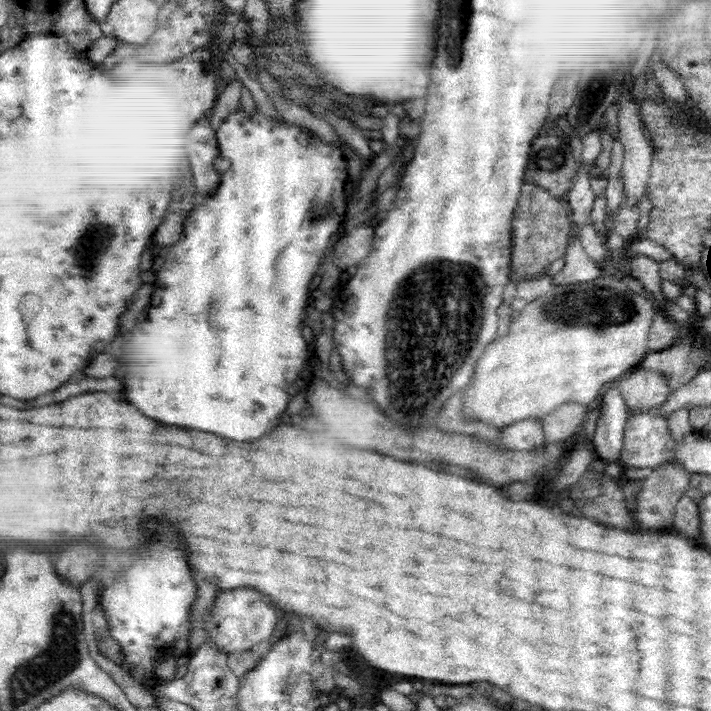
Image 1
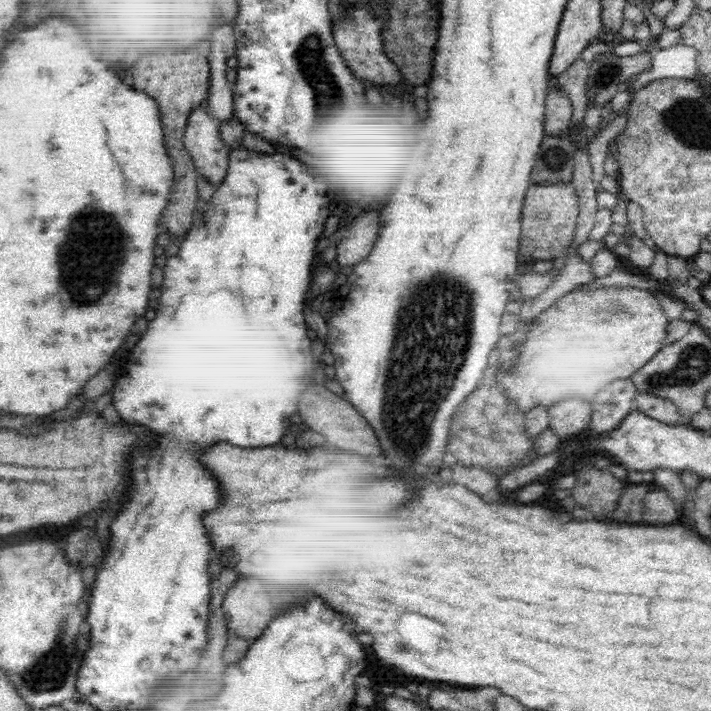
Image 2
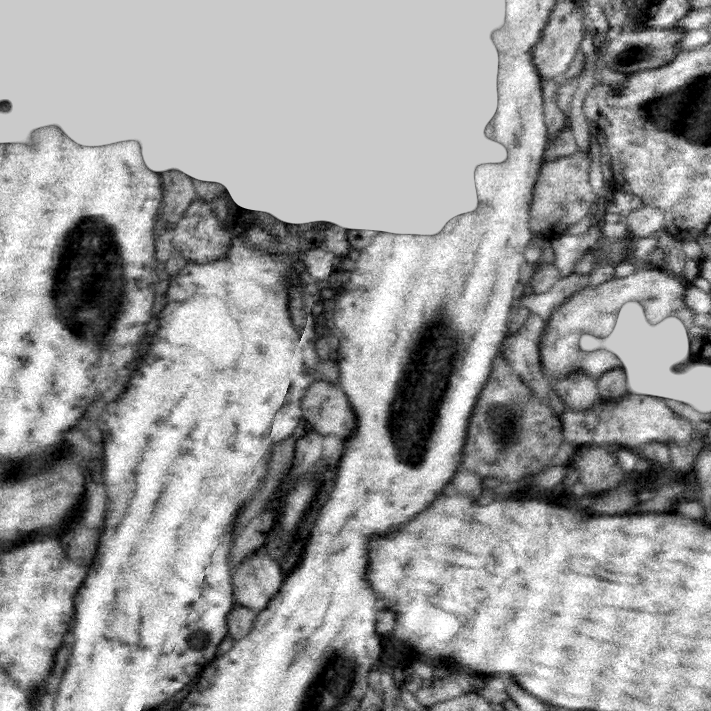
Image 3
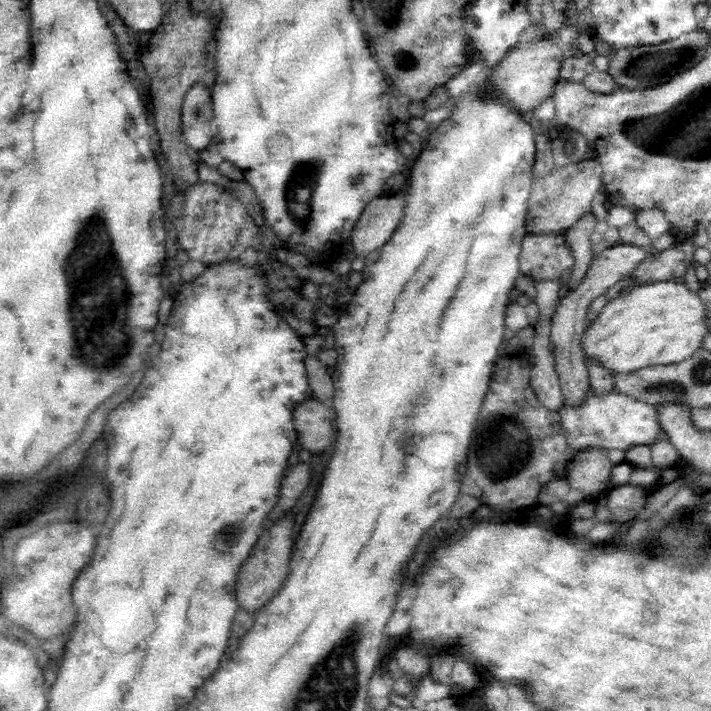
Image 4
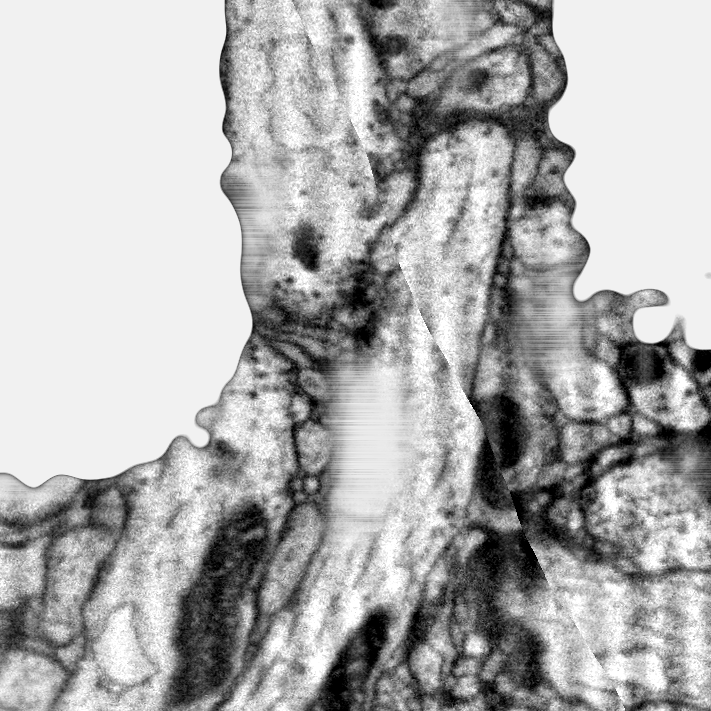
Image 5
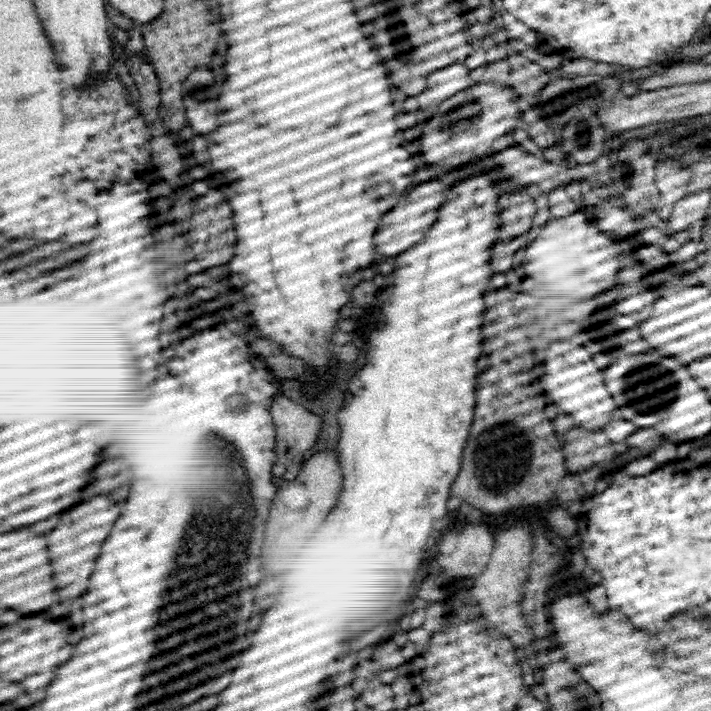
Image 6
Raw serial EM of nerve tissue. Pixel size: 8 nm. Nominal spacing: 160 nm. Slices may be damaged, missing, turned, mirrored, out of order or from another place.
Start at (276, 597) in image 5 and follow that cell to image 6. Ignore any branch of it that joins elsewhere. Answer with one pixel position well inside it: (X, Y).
(299, 508)

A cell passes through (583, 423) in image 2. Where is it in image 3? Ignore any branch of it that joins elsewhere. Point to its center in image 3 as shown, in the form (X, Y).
(579, 391)

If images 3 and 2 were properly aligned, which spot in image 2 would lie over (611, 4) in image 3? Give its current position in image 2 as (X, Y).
(606, 17)

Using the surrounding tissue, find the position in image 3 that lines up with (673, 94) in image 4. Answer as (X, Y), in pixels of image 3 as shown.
(678, 81)

